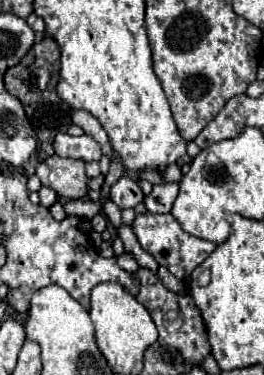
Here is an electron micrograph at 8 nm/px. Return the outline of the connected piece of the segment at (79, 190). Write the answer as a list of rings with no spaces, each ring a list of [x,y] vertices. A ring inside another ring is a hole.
[[[49,156],[39,162],[37,172],[43,186],[51,186],[61,198],[79,200],[87,196],[87,176],[85,164],[81,160]]]

